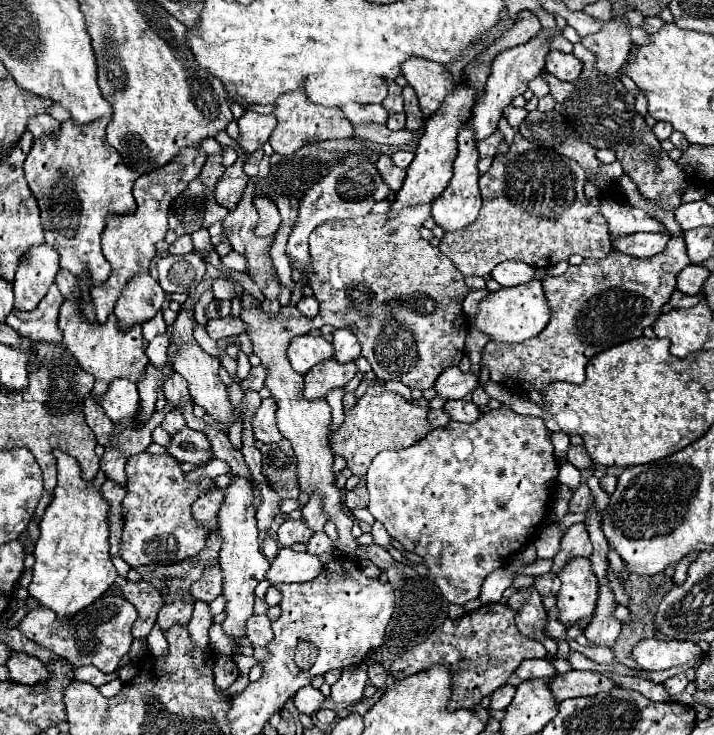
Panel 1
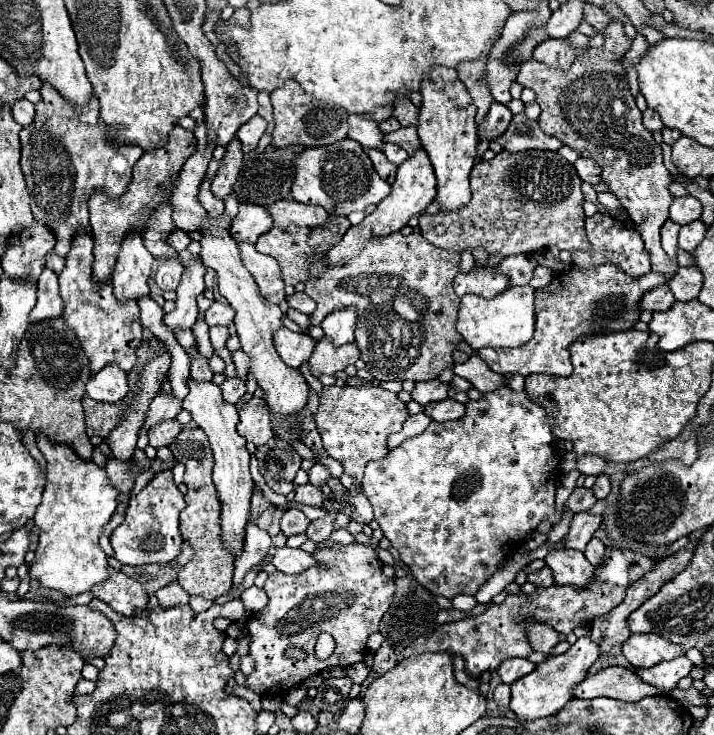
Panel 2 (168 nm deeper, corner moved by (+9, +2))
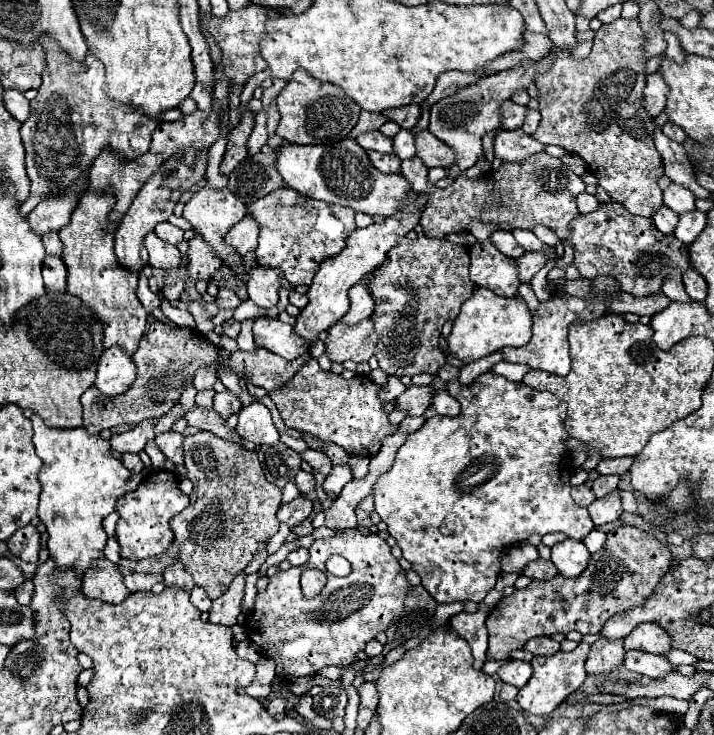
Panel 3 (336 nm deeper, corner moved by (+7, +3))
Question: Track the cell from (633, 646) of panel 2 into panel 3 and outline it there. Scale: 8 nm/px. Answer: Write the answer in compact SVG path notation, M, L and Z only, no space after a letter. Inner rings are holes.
M643 623L625 637L625 651L631 649L665 655L667 651L671 651L671 639L659 625Z

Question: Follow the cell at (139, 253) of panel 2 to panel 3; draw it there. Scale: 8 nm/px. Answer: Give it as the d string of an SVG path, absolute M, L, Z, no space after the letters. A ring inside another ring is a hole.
M191 145L187 147L183 153L177 153L175 157L169 157L163 167L159 167L151 179L145 181L145 185L141 187L141 191L137 193L137 197L133 199L129 211L121 217L119 221L119 229L115 233L115 255L119 259L119 263L133 271L133 273L141 273L143 265L147 265L147 249L145 249L145 235L151 233L155 229L157 223L167 221L169 215L173 215L173 207L179 201L181 193L191 189L195 183L199 183L205 175L207 169L207 153L209 153L209 145Z

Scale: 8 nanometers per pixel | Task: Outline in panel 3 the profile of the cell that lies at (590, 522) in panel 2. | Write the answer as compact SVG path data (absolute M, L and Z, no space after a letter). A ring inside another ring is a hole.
M619 489L611 491L607 497L603 499L595 499L591 505L589 505L589 515L593 519L593 523L597 527L605 525L605 523L613 523L621 517L623 513L623 507L621 507L621 497L619 497Z

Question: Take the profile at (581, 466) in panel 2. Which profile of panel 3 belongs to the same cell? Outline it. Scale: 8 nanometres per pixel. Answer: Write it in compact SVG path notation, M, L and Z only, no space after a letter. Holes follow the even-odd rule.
M619 457L619 459L603 459L599 465L597 465L597 471L599 473L605 473L605 475L623 475L631 469L635 457Z

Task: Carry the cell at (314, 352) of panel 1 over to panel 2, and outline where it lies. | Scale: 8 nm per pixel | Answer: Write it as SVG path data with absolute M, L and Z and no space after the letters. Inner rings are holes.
M279 328L273 340L281 360L291 368L299 368L303 362L307 362L317 344L317 340L311 338L309 334L297 334L291 332L289 328Z

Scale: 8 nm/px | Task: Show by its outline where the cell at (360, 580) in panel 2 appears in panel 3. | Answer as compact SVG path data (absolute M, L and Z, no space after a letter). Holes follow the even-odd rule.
M345 529L345 531L339 531L335 537L313 541L309 551L311 551L311 559L307 561L307 565L291 567L289 571L279 571L277 575L271 577L267 589L257 593L255 609L247 623L251 641L255 641L267 657L275 659L277 675L281 679L313 675L327 665L345 667L355 663L357 651L365 649L365 643L375 639L377 633L387 631L387 627L403 613L403 603L411 587L399 561L391 555L391 547L387 545L387 541L375 533L363 535L357 529ZM331 555L347 557L347 561L351 563L351 573L347 577L335 577L325 569L325 561ZM305 569L321 569L327 575L327 585L319 597L313 597L313 599L303 597L299 587L299 575Z

